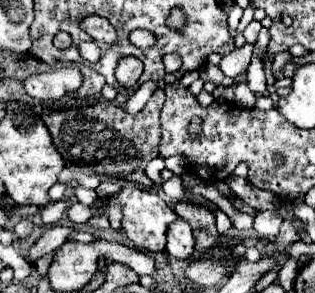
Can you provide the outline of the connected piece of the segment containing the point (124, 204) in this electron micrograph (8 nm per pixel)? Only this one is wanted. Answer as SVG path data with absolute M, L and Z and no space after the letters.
M125 184L111 198L123 210L121 232L125 234L125 238L129 240L129 244L135 250L141 250L141 252L161 252L161 250L165 250L167 224L171 224L173 220L177 220L177 214L173 212L173 208L169 208L165 204L165 200L159 194L155 194L149 188L141 188L141 186L135 186L135 184Z

